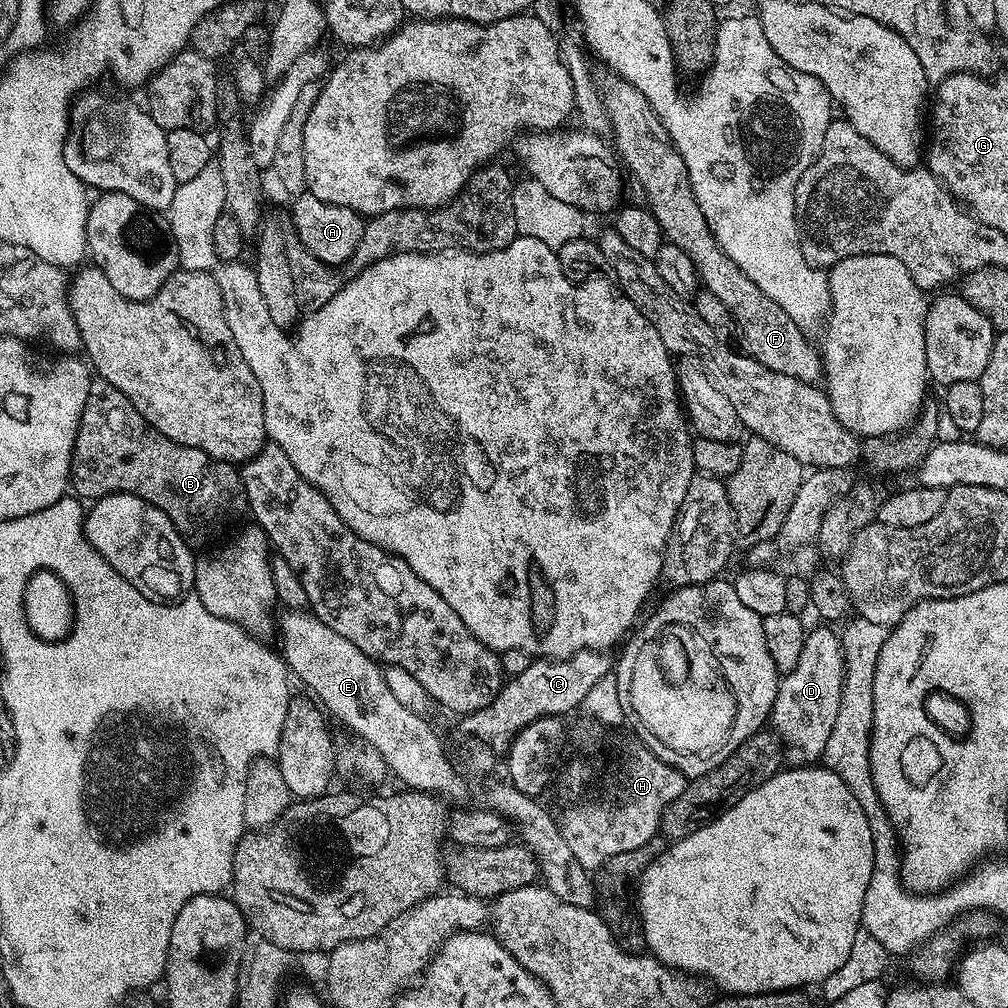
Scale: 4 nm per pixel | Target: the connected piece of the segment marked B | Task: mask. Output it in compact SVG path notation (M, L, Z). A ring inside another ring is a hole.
M96 378L93 379L90 386L90 394L86 394L86 406L82 410L82 418L78 426L78 434L74 442L74 450L72 451L72 470L70 473L70 488L73 493L81 501L95 502L101 500L104 496L109 496L115 492L122 494L134 494L138 498L142 498L146 502L150 502L154 506L158 506L158 510L162 510L162 514L166 514L166 518L170 518L170 522L174 522L174 526L178 530L178 534L188 543L189 548L193 550L204 550L209 547L207 545L211 540L216 540L240 515L245 515L246 501L244 499L244 487L242 486L242 478L238 471L237 465L228 464L224 460L215 460L210 454L206 454L197 448L190 446L182 446L178 442L174 442L170 438L166 438L158 430L154 430L154 426L150 426L146 422L146 418L142 418L142 414L138 414L138 410L134 410L134 406L130 402L130 398L126 398L126 394L122 394L122 390L118 390L114 386L110 386L110 382Z

